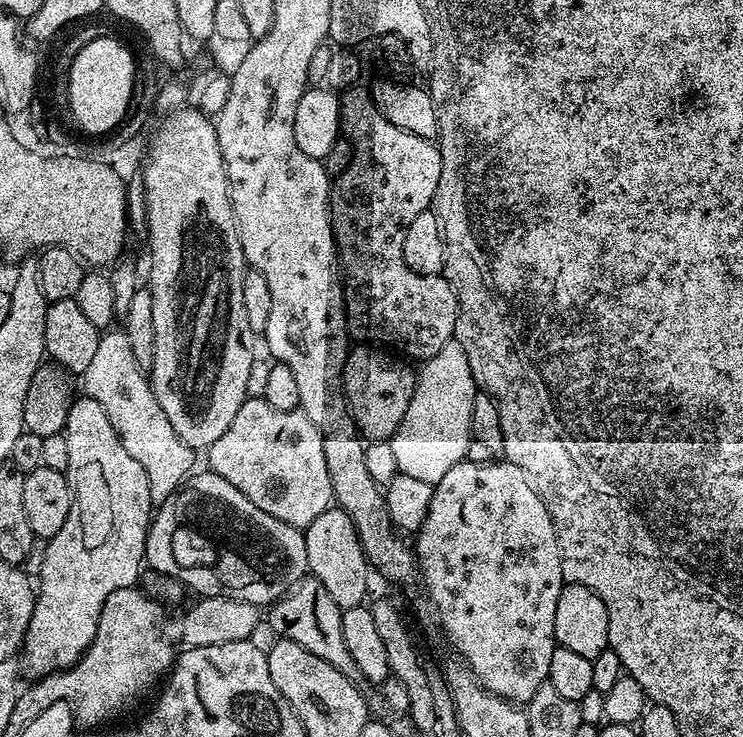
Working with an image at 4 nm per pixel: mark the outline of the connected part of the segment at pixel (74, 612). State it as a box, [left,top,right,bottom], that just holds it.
[22,394,154,678]

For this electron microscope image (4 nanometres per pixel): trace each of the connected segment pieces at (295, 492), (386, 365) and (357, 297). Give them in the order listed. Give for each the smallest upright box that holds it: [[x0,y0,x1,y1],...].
[[206,398,333,529],[344,346,417,441],[332,86,460,362]]

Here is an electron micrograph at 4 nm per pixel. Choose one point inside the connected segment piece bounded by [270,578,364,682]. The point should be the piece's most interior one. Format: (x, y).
(307, 615)

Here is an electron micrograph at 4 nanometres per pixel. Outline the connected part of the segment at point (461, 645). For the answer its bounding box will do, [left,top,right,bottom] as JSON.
[414,458,565,706]

